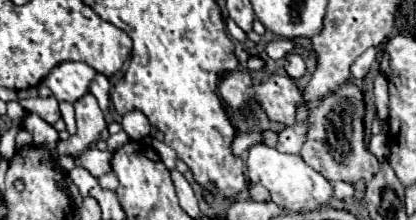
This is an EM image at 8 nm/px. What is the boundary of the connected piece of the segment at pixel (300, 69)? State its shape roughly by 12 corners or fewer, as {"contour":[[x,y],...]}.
{"contour":[[297,51],[285,55],[285,71],[299,79],[307,67]]}

